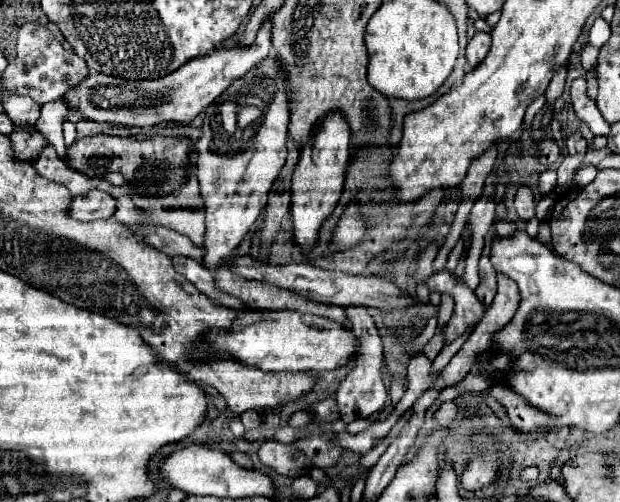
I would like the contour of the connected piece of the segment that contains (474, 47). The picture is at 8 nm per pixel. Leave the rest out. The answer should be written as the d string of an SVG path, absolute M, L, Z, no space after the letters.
M477 31L467 45L467 61L471 63L471 67L475 67L489 51L491 47L491 35L485 31Z

